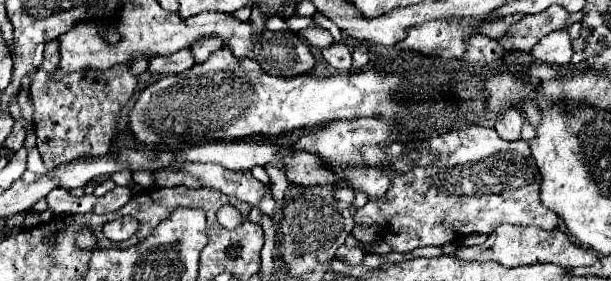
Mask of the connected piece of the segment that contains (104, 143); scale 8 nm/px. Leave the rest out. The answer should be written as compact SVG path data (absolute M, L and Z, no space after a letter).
M53 39L45 45L45 59L31 77L37 149L47 169L55 169L61 163L81 159L81 155L105 155L111 145L117 115L129 103L137 87L137 77L129 73L129 63L111 67L109 71L69 73L61 81L53 83L49 75L57 69L57 63L59 43Z

